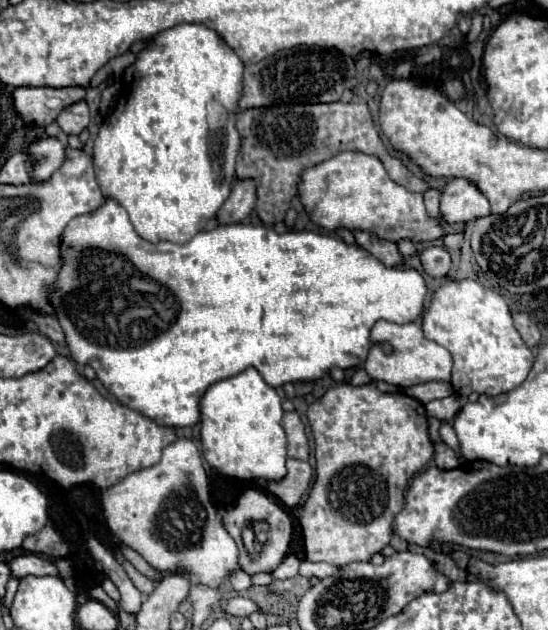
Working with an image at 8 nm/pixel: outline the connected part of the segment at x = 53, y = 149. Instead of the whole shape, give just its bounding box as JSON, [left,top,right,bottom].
[29,137,65,181]

